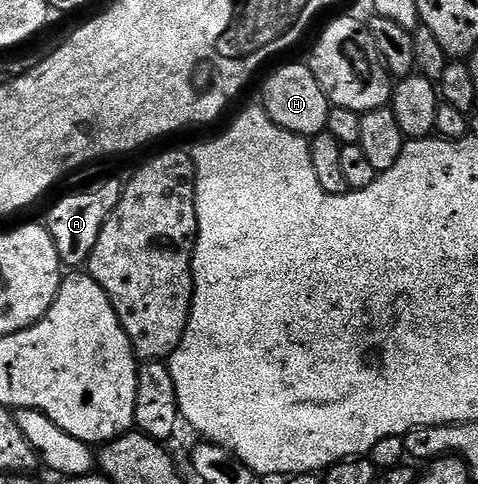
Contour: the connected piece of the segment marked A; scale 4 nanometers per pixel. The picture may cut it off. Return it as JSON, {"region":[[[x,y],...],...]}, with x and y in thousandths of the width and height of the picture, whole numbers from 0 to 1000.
{"region":[[[249,370],[220,372],[180,397],[153,397],[136,405],[103,438],[98,469],[115,500],[115,517],[123,525],[130,548],[144,558],[169,558],[184,548],[190,525],[199,517],[199,500],[207,500],[207,483],[224,459],[224,450],[249,426],[249,409],[257,380]]]}

